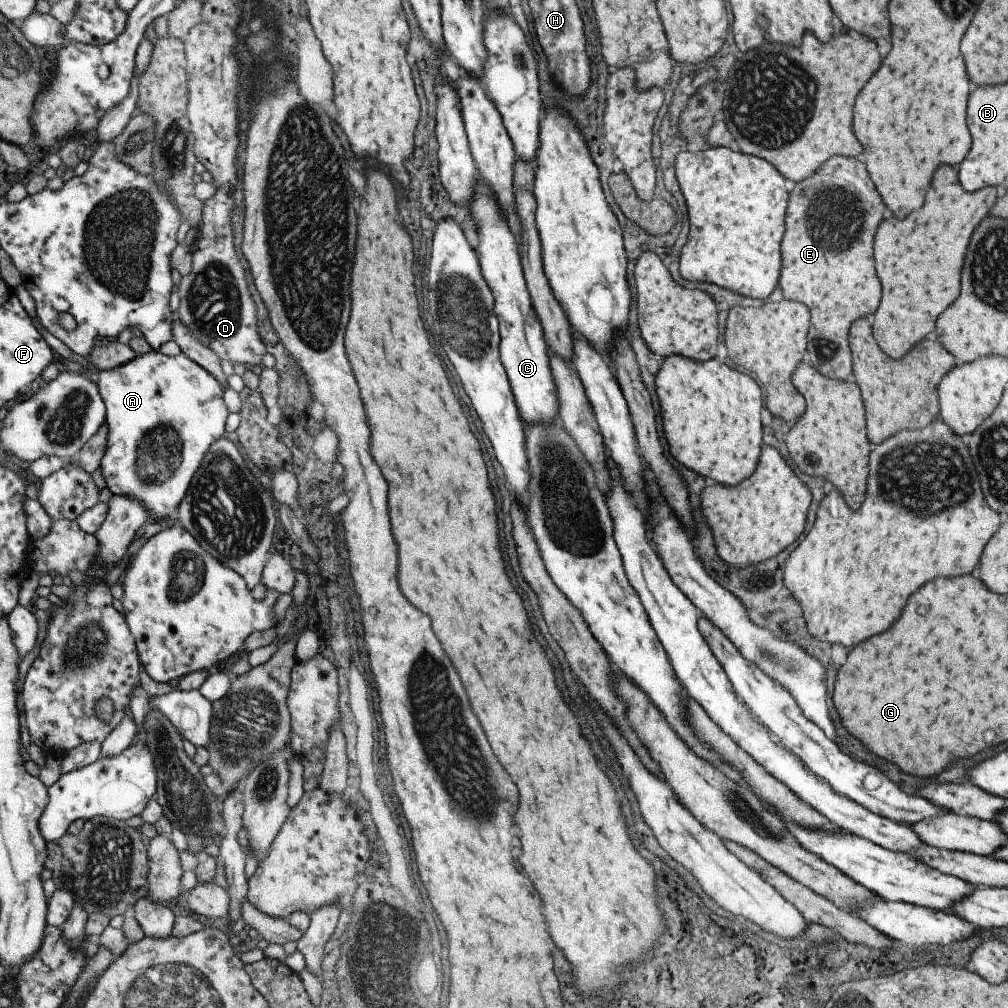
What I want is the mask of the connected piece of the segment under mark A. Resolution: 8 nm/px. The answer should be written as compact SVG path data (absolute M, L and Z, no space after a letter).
M159 351L136 356L117 368L98 371L95 378L101 401L106 410L107 440L99 470L105 487L112 495L121 494L137 500L153 520L173 518L173 510L189 487L191 476L201 464L209 446L222 437L228 415L222 400L221 384L182 353L167 357Z

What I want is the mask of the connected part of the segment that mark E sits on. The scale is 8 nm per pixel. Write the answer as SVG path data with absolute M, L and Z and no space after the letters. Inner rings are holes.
M830 156L813 176L795 184L786 206L778 286L784 299L797 300L808 308L810 327L804 360L825 378L847 380L851 376L847 330L853 320L873 314L881 296L873 270L871 240L885 206L865 166L841 156ZM821 214L825 216L823 224L819 224Z

